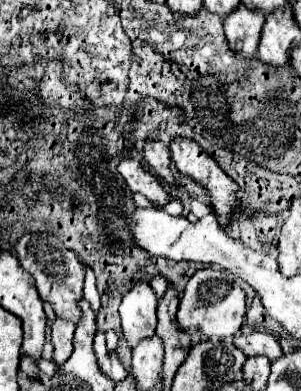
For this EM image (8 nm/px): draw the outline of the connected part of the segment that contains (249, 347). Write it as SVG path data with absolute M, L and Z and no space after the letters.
M238 331L234 335L232 343L236 347L240 347L244 351L244 355L262 353L262 355L268 355L270 361L276 361L282 355L280 343L274 339L274 335L264 333L264 331L254 331L254 333L248 333L248 335L244 335L242 331Z

